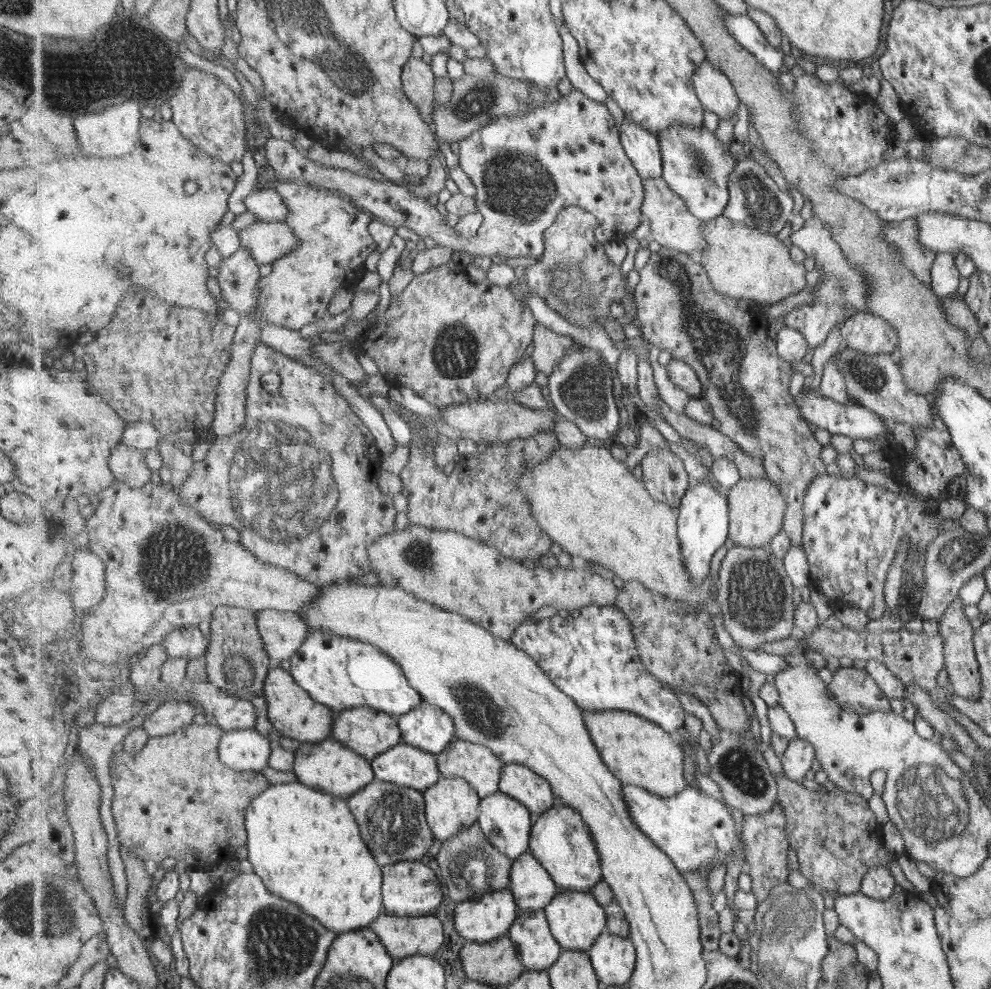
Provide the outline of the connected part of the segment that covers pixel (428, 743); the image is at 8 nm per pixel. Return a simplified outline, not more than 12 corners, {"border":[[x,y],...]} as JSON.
{"border":[[426,700],[397,719],[403,742],[436,755],[457,738]]}

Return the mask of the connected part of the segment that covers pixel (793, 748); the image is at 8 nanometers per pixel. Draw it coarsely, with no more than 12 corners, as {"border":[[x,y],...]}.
{"border":[[795,736],[782,754],[785,775],[802,782],[815,764],[813,743]]}

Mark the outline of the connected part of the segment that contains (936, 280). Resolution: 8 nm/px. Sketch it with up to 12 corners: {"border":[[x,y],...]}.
{"border":[[936,253],[931,291],[938,297],[955,294],[960,275],[955,255]]}

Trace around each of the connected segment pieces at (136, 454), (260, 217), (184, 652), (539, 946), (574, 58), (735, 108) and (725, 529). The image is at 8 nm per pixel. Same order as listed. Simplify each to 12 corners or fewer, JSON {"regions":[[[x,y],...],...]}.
{"regions":[[[119,443],[110,470],[130,487],[146,486],[151,470],[144,451]],[[253,191],[245,199],[258,221],[286,222],[291,213],[281,192]],[[198,625],[171,631],[161,644],[170,658],[206,654],[210,637]],[[520,909],[508,937],[529,971],[565,952],[545,909]],[[566,22],[564,40],[565,70],[572,88],[595,102],[607,98],[601,84],[589,76],[581,62],[581,47]],[[706,60],[693,86],[720,120],[739,112],[740,96],[721,66]],[[706,477],[678,510],[693,583],[709,577],[729,534],[727,495]]]}

